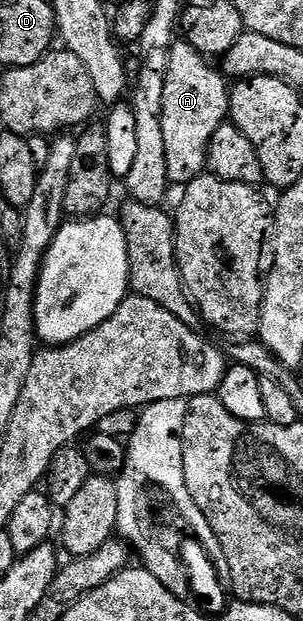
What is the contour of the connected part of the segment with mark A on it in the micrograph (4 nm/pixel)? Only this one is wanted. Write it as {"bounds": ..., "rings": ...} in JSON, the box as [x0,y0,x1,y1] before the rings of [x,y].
{"bounds":[162,41,230,185],"rings":[[[185,41],[175,42],[173,49],[170,50],[168,77],[164,85],[162,128],[164,129],[164,161],[168,165],[170,183],[174,185],[188,184],[207,170],[206,158],[212,133],[216,133],[216,129],[220,129],[220,125],[227,122],[230,114],[230,87],[227,76],[217,66],[210,67],[210,63],[211,60],[207,56],[192,49],[192,45],[188,45]]]}

